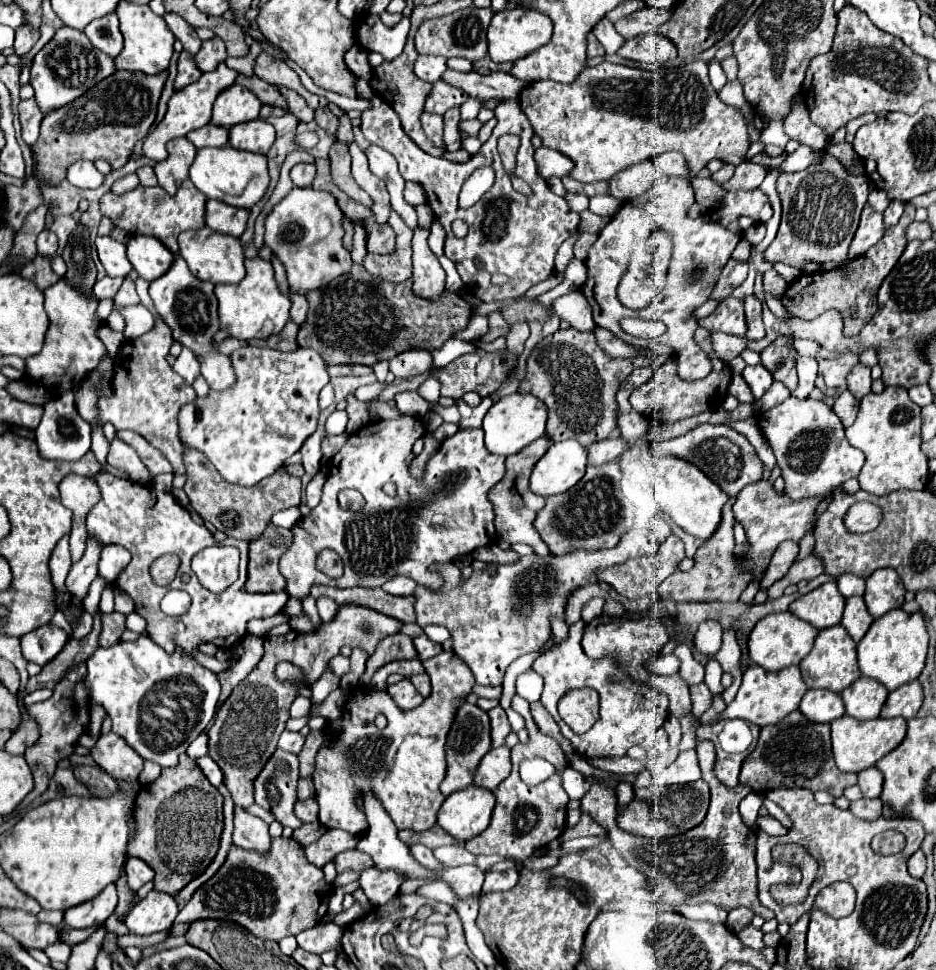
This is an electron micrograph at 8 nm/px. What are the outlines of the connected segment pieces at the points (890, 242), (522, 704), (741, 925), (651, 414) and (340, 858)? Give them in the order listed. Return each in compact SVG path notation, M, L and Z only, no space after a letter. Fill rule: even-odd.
M907 203L905 213L899 219L899 223L895 227L887 227L883 239L877 245L873 245L863 257L855 259L849 265L849 269L845 269L845 271L823 271L823 273L821 271L803 273L801 277L797 277L787 287L787 293L781 295L781 303L787 309L787 313L791 317L811 321L811 319L819 317L821 313L825 313L829 309L837 309L843 317L843 335L855 337L869 323L869 317L873 317L873 313L877 311L879 285L889 275L889 271L895 267L901 253L905 251L905 245L907 245L905 229L913 219L915 219L915 207L911 203Z
M515 695L513 701L511 701L511 707L513 707L517 713L523 715L523 719L525 719L525 723L527 723L527 729L537 729L535 721L533 721L533 717L531 717L531 713L529 713L529 701L525 701L523 697Z
M737 907L737 909L729 911L729 917L727 917L725 925L727 925L731 931L739 933L741 929L745 929L745 927L751 923L753 915L755 915L755 913L753 913L751 909L745 909L745 907Z
M699 327L695 331L695 341L709 353L709 357L713 361L713 371L701 381L683 381L683 379L677 377L677 365L673 363L673 359L669 359L659 371L653 373L653 377L647 383L643 383L639 389L635 389L631 393L629 403L637 413L647 417L649 421L663 421L663 423L669 421L669 423L673 423L677 419L685 419L685 417L691 417L695 413L721 407L723 399L727 397L727 387L729 387L729 365L713 353L711 331Z
M351 849L351 851L337 855L335 863L337 863L337 871L343 871L345 867L355 869L355 871L365 871L365 869L373 867L373 861L369 861L369 857L365 857L365 853L361 853L357 849Z

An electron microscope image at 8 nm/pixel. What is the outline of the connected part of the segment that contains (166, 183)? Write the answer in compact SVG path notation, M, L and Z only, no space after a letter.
M181 137L181 139L169 141L167 151L169 151L169 157L155 165L155 175L157 175L159 185L169 195L173 195L177 191L177 187L189 177L189 167L195 159L197 149L193 147L193 143L189 143L185 137Z

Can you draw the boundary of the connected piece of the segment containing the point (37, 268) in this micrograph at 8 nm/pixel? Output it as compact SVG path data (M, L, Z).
M35 255L35 261L33 263L27 263L23 267L23 277L37 281L37 287L41 291L45 291L47 287L51 287L55 281L59 281L59 277L51 269L49 259L43 257L43 255Z

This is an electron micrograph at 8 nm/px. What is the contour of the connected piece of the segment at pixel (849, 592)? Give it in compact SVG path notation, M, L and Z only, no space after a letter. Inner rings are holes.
M841 575L837 577L837 585L843 597L853 597L853 595L863 595L865 591L865 579L857 575Z

